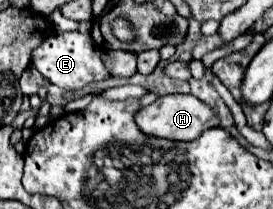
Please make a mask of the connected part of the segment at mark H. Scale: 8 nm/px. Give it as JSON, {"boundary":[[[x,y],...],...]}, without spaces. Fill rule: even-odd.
{"boundary":[[[169,94],[169,96],[157,98],[151,106],[141,108],[135,116],[135,122],[149,136],[187,142],[187,140],[199,138],[199,134],[205,132],[207,128],[217,128],[219,126],[219,116],[211,110],[209,104],[201,102],[193,94]]]}

